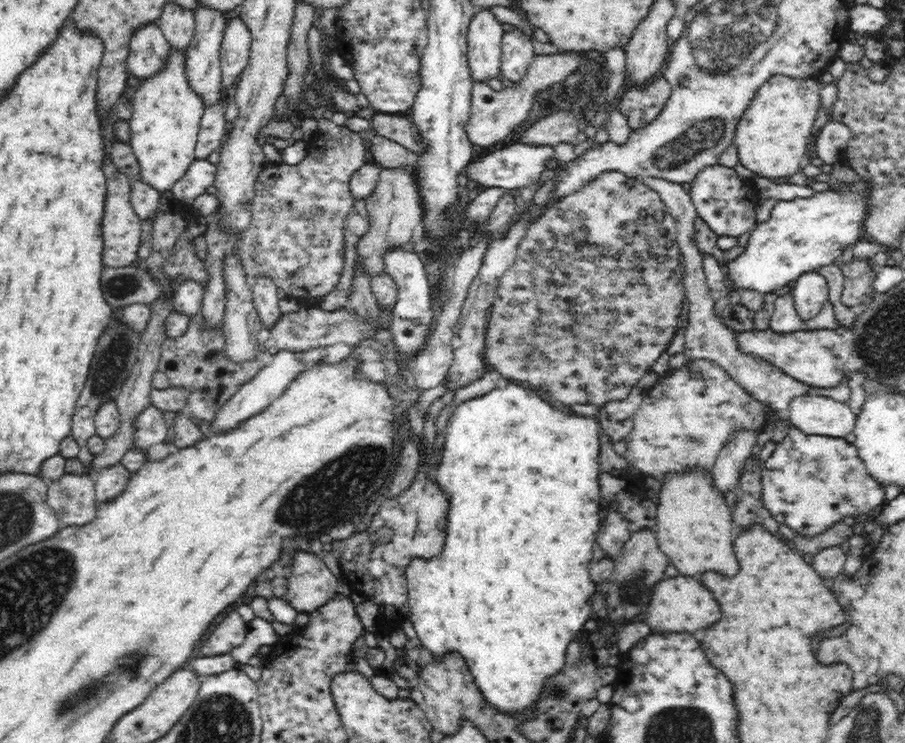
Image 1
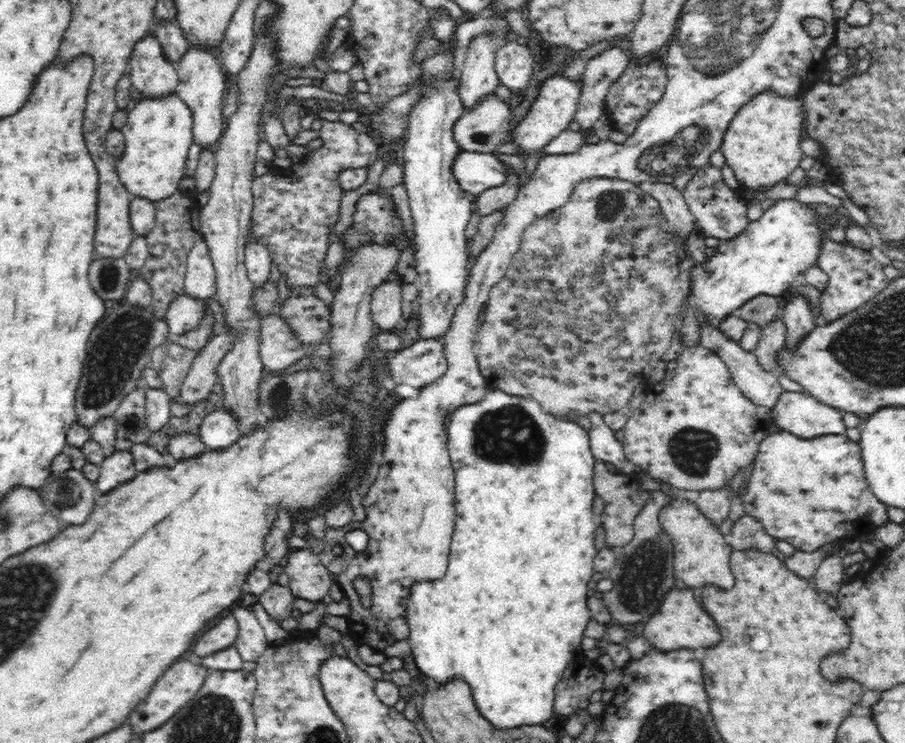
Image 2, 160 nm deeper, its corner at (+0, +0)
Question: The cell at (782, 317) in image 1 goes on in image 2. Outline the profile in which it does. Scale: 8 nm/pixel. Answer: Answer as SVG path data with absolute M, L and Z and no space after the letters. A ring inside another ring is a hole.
M783 310L779 314L779 318L770 322L762 329L762 336L753 353L760 363L760 367L766 372L780 375L784 370L779 366L778 352L782 350L786 342L786 325L784 325Z

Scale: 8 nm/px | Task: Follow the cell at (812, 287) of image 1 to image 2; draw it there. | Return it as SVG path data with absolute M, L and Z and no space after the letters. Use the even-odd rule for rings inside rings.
M801 294L797 298L792 298L785 306L782 320L788 331L785 346L789 350L798 347L803 339L816 328L810 302Z

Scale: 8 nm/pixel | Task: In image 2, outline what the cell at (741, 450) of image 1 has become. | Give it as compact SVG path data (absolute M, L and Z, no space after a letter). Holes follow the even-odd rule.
M731 484L718 490L703 490L695 493L693 499L698 510L715 526L720 526L722 521L728 517L730 510Z

